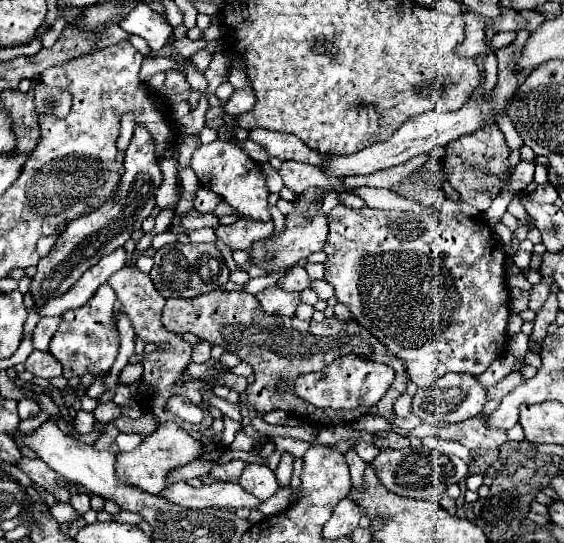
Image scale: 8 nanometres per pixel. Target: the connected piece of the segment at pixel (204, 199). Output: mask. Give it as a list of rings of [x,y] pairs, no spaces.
[[[200,187],[196,191],[196,211],[200,211],[200,213],[208,213],[210,211],[212,213],[218,203],[220,203],[220,197],[216,197],[216,193],[212,193],[210,189]]]

